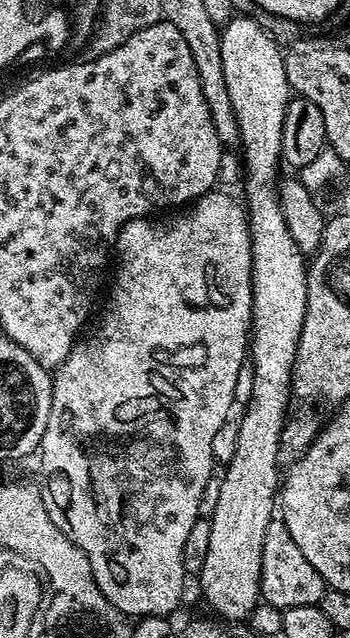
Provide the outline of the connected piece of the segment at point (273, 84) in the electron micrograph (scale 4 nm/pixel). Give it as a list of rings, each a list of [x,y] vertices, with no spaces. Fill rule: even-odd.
[[[230,16],[229,20],[224,22],[220,35],[223,79],[227,79],[227,95],[231,95],[231,107],[235,107],[235,119],[239,123],[241,136],[239,157],[243,162],[243,204],[249,219],[253,252],[253,320],[247,350],[251,358],[251,369],[253,365],[253,386],[249,389],[249,406],[238,420],[235,455],[224,466],[225,474],[221,477],[221,486],[218,487],[217,498],[213,501],[213,517],[208,518],[211,540],[199,578],[205,605],[209,604],[219,616],[226,617],[229,621],[244,622],[261,601],[263,543],[267,527],[275,519],[275,506],[279,501],[277,445],[281,441],[281,429],[290,412],[293,365],[301,347],[303,319],[307,311],[307,257],[297,246],[295,239],[291,239],[291,231],[287,231],[287,219],[283,219],[283,207],[279,207],[277,194],[277,165],[282,164],[283,119],[291,100],[283,49],[269,38],[268,31],[259,22],[252,21],[249,17]]]

